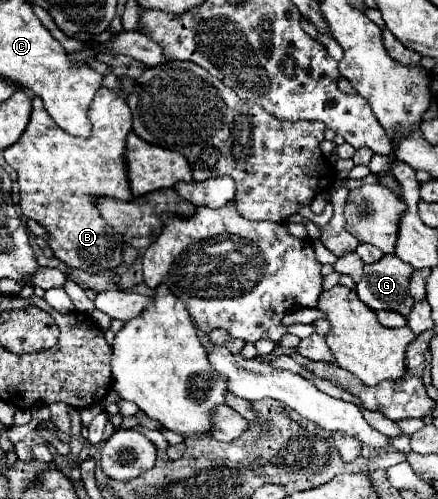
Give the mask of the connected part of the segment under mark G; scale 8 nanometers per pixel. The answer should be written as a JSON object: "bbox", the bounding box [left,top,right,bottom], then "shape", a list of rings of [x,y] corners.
{"bbox":[357,254,413,316],"shape":[[[387,254],[365,266],[363,278],[357,284],[357,296],[375,312],[393,308],[407,316],[413,306],[413,298],[407,294],[409,272],[413,272],[413,266],[401,262],[395,254]]]}

